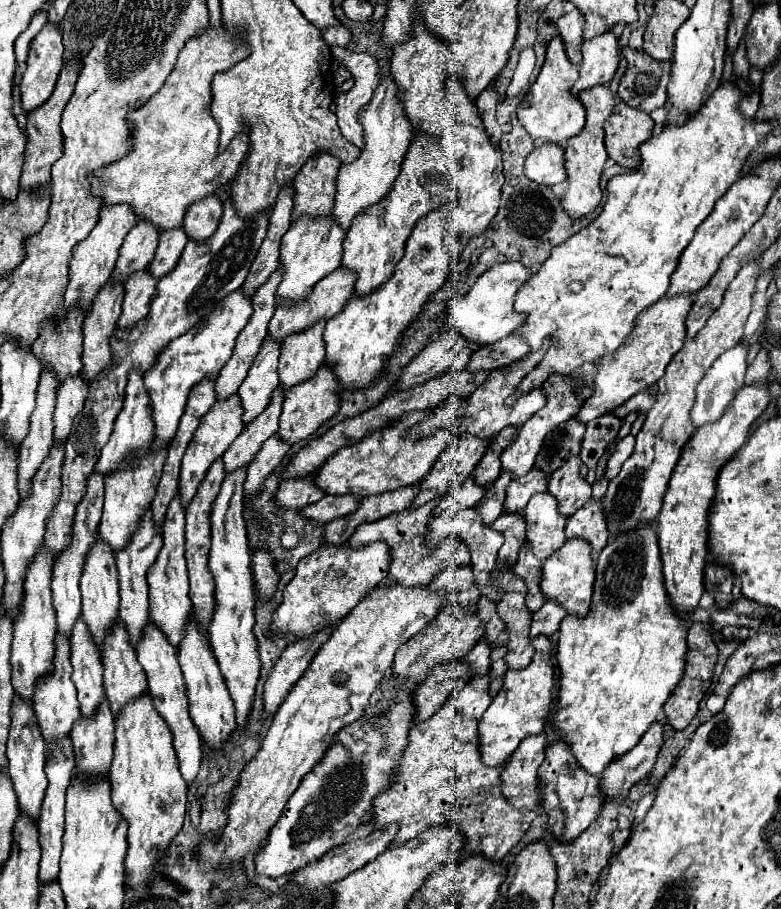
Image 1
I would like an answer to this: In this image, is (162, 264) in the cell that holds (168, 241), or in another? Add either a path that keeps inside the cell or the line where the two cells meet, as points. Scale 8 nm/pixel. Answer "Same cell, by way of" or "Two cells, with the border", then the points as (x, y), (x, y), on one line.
Same cell, by way of (163, 251), (169, 260)

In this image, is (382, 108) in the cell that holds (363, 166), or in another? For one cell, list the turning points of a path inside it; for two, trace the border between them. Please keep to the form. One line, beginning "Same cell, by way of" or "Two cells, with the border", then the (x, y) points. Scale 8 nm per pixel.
Same cell, by way of (368, 170), (383, 131)

